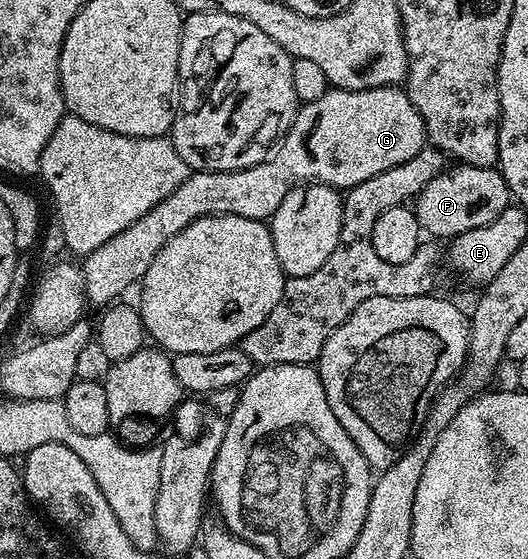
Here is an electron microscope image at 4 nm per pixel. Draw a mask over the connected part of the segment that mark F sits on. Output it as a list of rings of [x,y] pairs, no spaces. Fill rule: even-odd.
[[[461,163],[453,167],[443,169],[413,198],[412,208],[423,234],[453,239],[464,235],[464,231],[492,223],[496,215],[511,208],[510,188],[497,168],[485,169]]]

